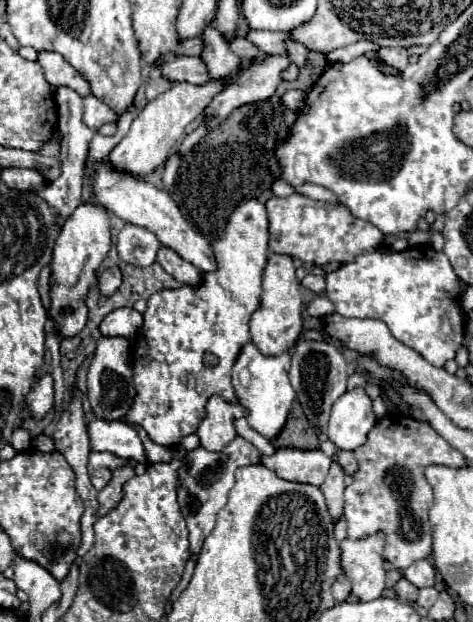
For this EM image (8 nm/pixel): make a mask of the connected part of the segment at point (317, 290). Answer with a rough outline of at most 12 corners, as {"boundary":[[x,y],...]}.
{"boundary":[[308,274],[300,284],[314,294],[322,294],[326,280]]}

